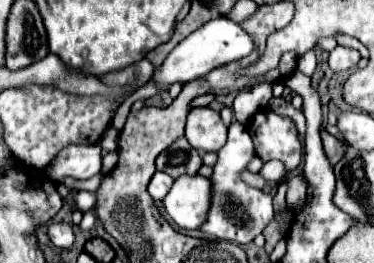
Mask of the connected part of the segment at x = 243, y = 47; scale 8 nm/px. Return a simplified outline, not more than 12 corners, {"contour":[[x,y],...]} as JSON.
{"contour":[[228,17],[204,23],[154,71],[188,83],[248,57],[254,39]]}

